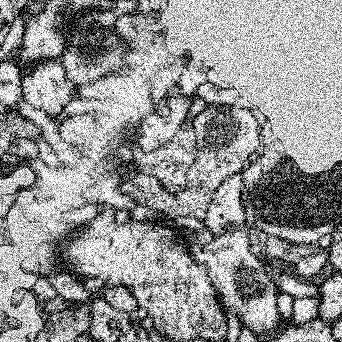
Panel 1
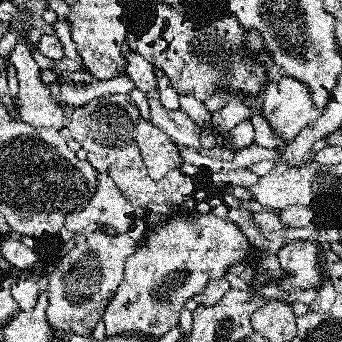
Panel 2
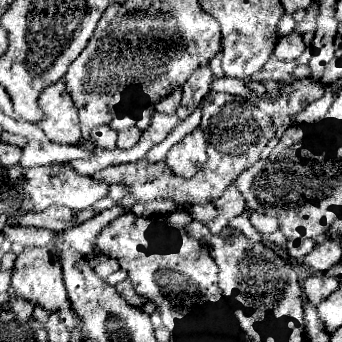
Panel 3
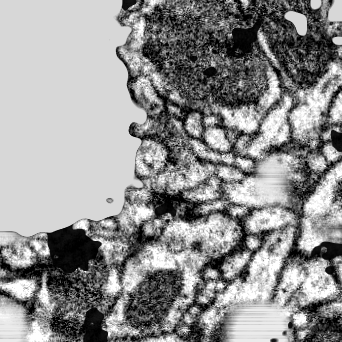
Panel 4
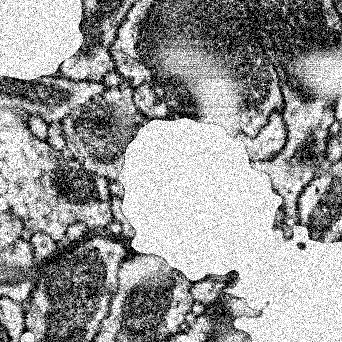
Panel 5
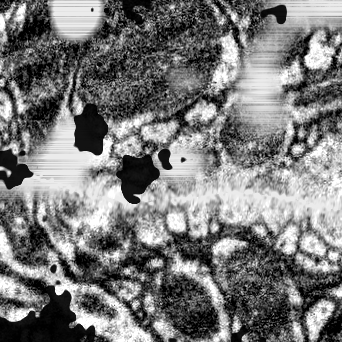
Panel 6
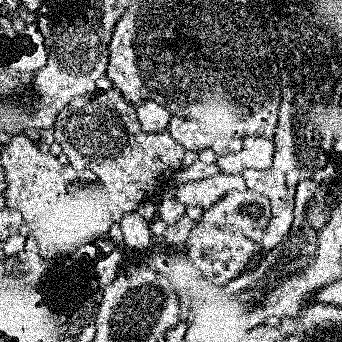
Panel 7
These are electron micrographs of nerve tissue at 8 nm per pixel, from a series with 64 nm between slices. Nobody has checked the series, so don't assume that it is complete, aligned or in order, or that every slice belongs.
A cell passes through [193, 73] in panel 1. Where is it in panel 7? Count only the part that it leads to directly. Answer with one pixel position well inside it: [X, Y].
[154, 119]

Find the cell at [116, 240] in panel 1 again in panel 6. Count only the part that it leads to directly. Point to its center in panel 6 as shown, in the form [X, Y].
[186, 309]

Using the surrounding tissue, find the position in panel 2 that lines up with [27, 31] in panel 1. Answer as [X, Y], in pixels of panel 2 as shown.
[322, 41]

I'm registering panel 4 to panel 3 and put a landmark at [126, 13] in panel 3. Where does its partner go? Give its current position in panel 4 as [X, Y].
[215, 13]

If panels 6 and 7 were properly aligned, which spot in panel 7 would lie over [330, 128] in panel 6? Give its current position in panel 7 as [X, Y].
[22, 126]

